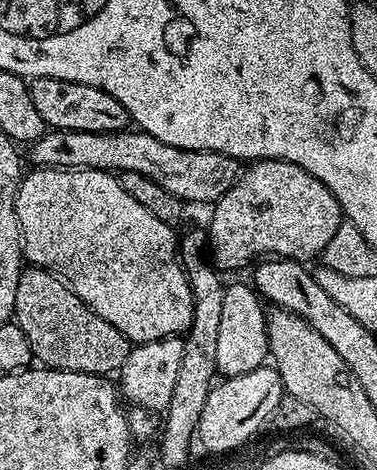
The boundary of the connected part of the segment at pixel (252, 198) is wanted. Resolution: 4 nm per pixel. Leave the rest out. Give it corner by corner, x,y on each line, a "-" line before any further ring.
256,160
241,169
238,180
213,205
208,227
208,252
215,268
242,268
253,256
257,258
281,258
310,262
313,256
320,257
327,251
332,236
344,219
342,208
336,198
308,170
287,160

